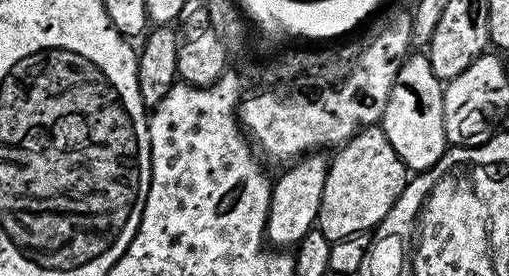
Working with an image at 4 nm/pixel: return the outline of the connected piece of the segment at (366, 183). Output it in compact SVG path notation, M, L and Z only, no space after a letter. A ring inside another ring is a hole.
M368 126L331 155L327 165L324 192L321 195L317 229L332 241L362 235L382 223L393 201L401 197L409 172L401 157L389 145L382 126Z

